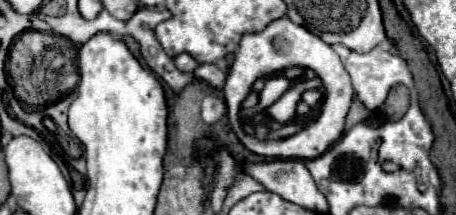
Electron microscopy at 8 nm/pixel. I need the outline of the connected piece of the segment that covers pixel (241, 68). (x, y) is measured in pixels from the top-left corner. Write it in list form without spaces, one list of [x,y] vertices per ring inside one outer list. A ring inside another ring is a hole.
[[[282,17],[282,19],[272,21],[260,33],[246,33],[242,37],[236,53],[238,55],[234,55],[234,63],[230,65],[228,75],[226,75],[224,101],[226,101],[226,107],[228,107],[230,125],[232,125],[234,133],[238,135],[238,139],[242,141],[242,145],[246,149],[250,149],[256,155],[272,157],[272,159],[316,159],[336,139],[340,139],[340,135],[344,131],[344,121],[346,121],[348,109],[350,109],[350,103],[354,99],[354,91],[352,91],[348,71],[344,69],[340,57],[332,51],[332,47],[328,43],[324,43],[320,37],[312,35],[308,29],[304,29],[300,25],[294,25],[288,17]],[[288,67],[306,67],[306,69],[312,69],[320,77],[322,89],[324,89],[320,117],[314,123],[310,123],[308,127],[304,127],[300,133],[296,133],[292,137],[286,137],[286,139],[278,139],[278,141],[260,141],[260,139],[256,139],[252,135],[246,135],[242,125],[240,125],[238,107],[242,105],[242,101],[252,91],[254,81],[258,77],[264,77],[264,75],[280,73],[280,71],[284,71]]]

